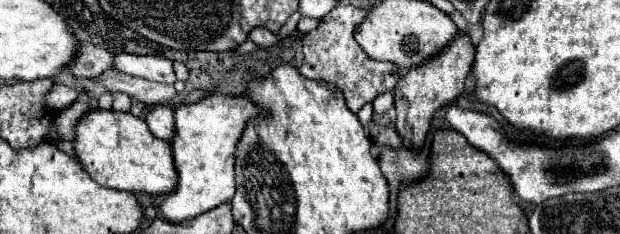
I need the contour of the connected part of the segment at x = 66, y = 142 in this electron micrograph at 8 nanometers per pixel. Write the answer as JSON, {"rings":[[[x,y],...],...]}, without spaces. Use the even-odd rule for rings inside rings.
{"rings":[[[77,100],[77,102],[73,102],[69,108],[57,112],[55,124],[57,124],[57,132],[61,134],[59,150],[71,154],[71,144],[73,144],[73,140],[75,140],[75,126],[77,126],[79,120],[81,120],[87,112],[91,112],[91,110],[93,110],[93,108],[91,108],[89,104]]]}

